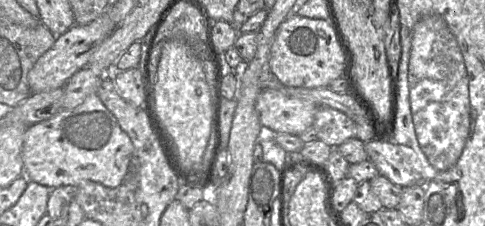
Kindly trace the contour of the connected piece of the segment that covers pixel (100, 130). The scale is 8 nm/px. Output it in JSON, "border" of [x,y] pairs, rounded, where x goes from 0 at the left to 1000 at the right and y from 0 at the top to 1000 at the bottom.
{"border":[[[186,420],[167,465],[60,558],[45,650],[49,779],[103,841],[157,832],[177,801],[239,832],[262,765],[272,681],[266,606],[200,420]]]}

